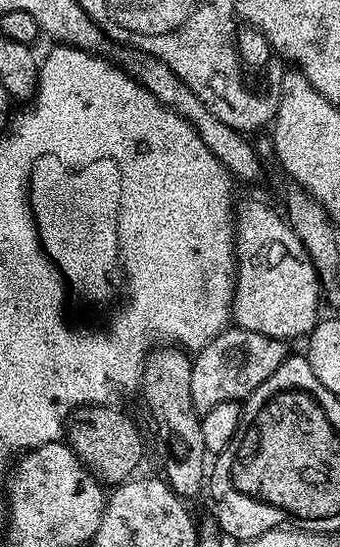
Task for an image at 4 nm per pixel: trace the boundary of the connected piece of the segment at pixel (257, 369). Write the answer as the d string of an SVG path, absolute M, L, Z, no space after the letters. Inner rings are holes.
M231 325L221 331L215 339L207 339L206 344L193 356L192 369L192 405L199 413L220 405L220 401L245 400L280 365L288 354L287 340L281 337L273 339L270 333L262 329L247 329Z

